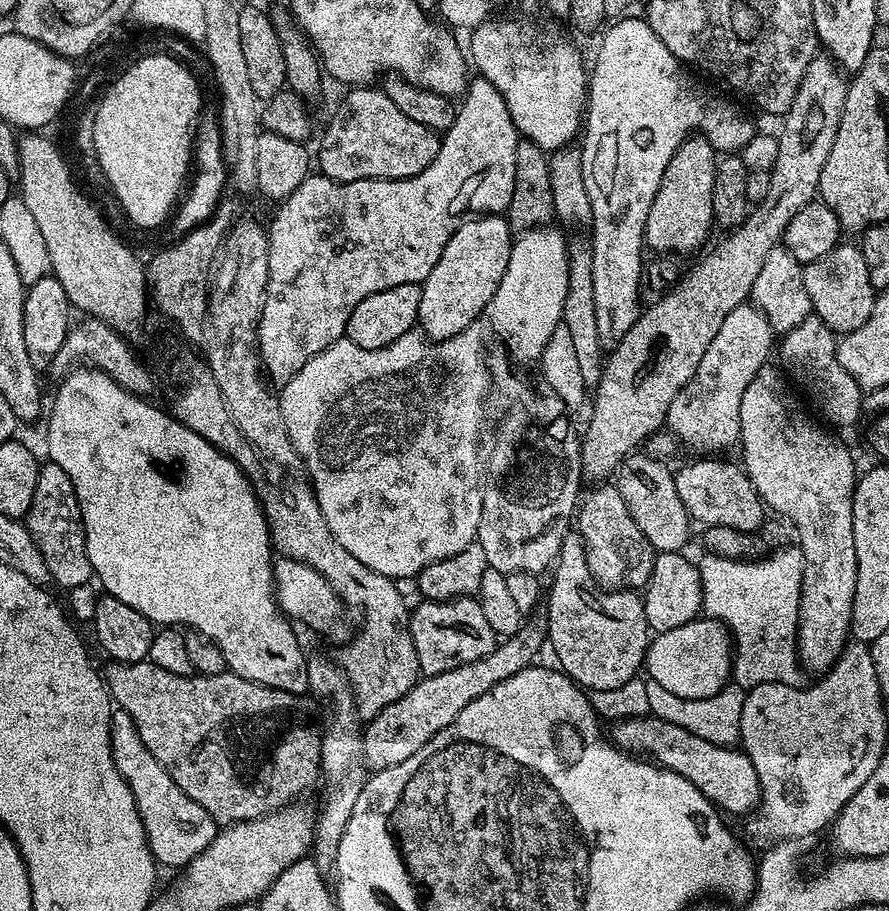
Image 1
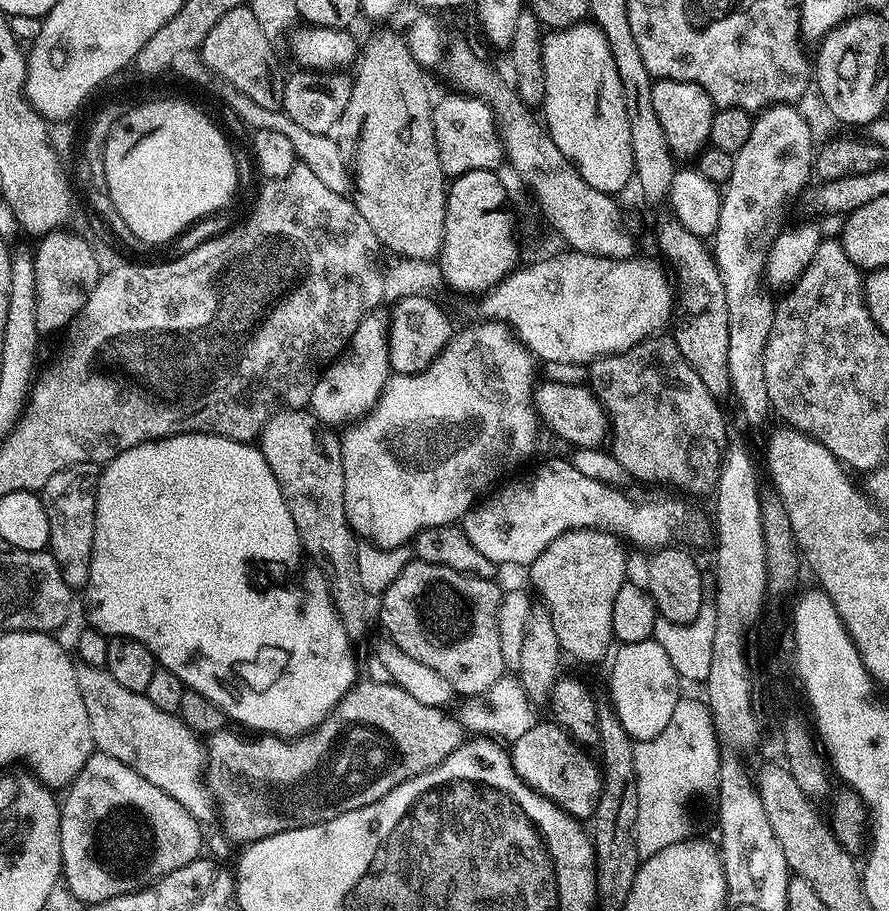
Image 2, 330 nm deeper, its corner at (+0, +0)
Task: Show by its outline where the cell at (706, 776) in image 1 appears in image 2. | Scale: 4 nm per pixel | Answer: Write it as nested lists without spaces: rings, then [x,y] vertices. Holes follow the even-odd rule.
[[[538,722],[522,734],[510,748],[512,765],[525,783],[532,785],[541,795],[556,801],[574,818],[591,817],[600,797],[602,768],[595,759],[587,756],[585,749],[555,722]]]

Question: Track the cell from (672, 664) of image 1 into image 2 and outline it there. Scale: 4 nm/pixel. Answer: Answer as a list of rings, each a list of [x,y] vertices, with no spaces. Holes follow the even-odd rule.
[[[654,638],[620,644],[615,652],[611,657],[612,677],[608,684],[612,687],[610,704],[617,718],[633,741],[649,740],[662,734],[662,730],[666,730],[666,722],[670,722],[674,714],[674,706],[678,706],[682,699],[682,681],[670,662],[670,654],[666,654]]]

